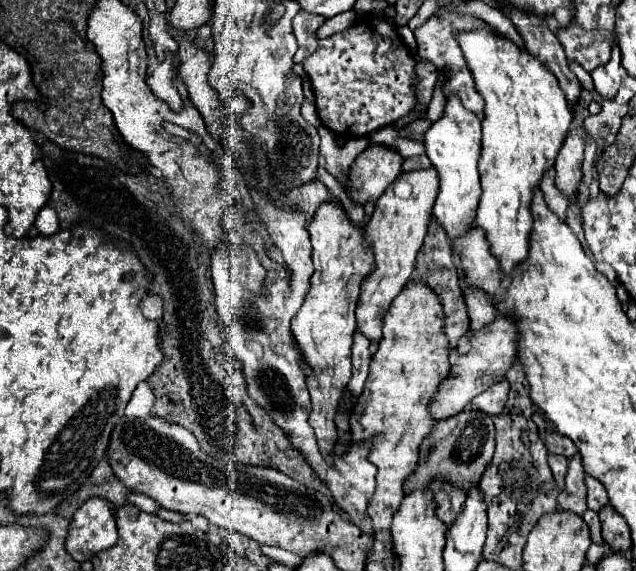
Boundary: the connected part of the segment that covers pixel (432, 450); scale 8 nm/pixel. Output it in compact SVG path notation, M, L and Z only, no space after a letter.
M471 407L463 409L461 413L437 421L431 435L425 437L423 445L419 447L419 465L411 477L403 483L405 493L411 493L413 489L425 489L433 481L433 477L449 479L453 485L463 487L465 491L481 479L487 463L491 461L495 451L495 427L487 413L475 411Z

